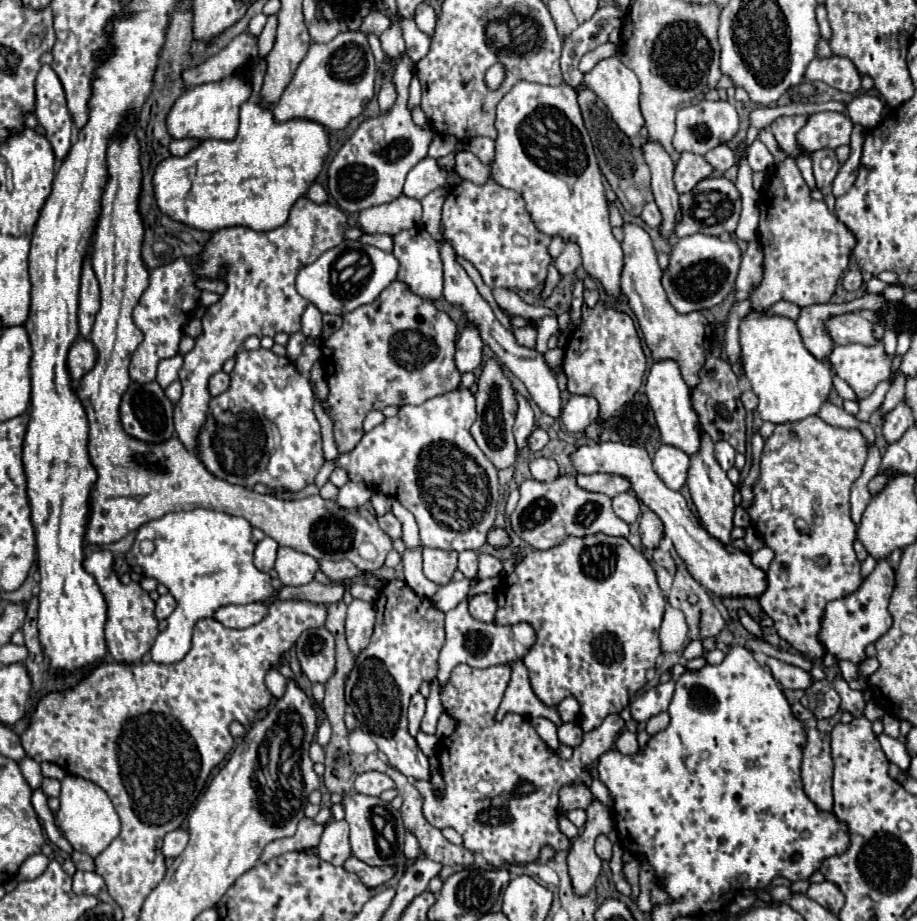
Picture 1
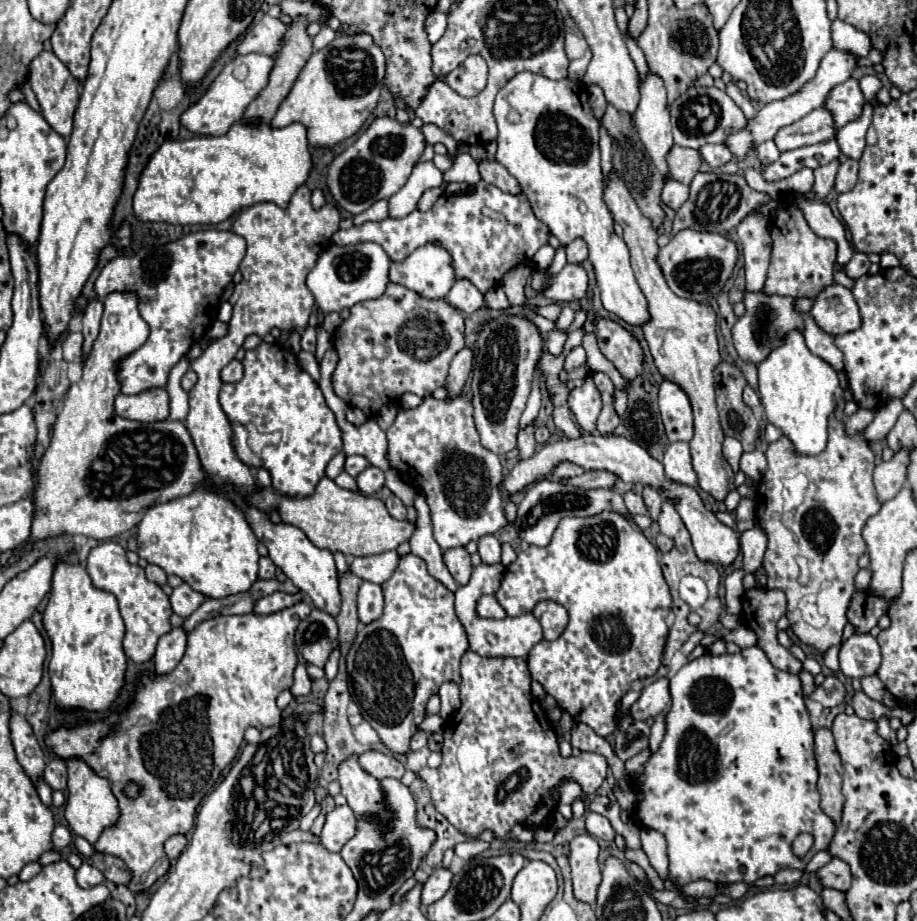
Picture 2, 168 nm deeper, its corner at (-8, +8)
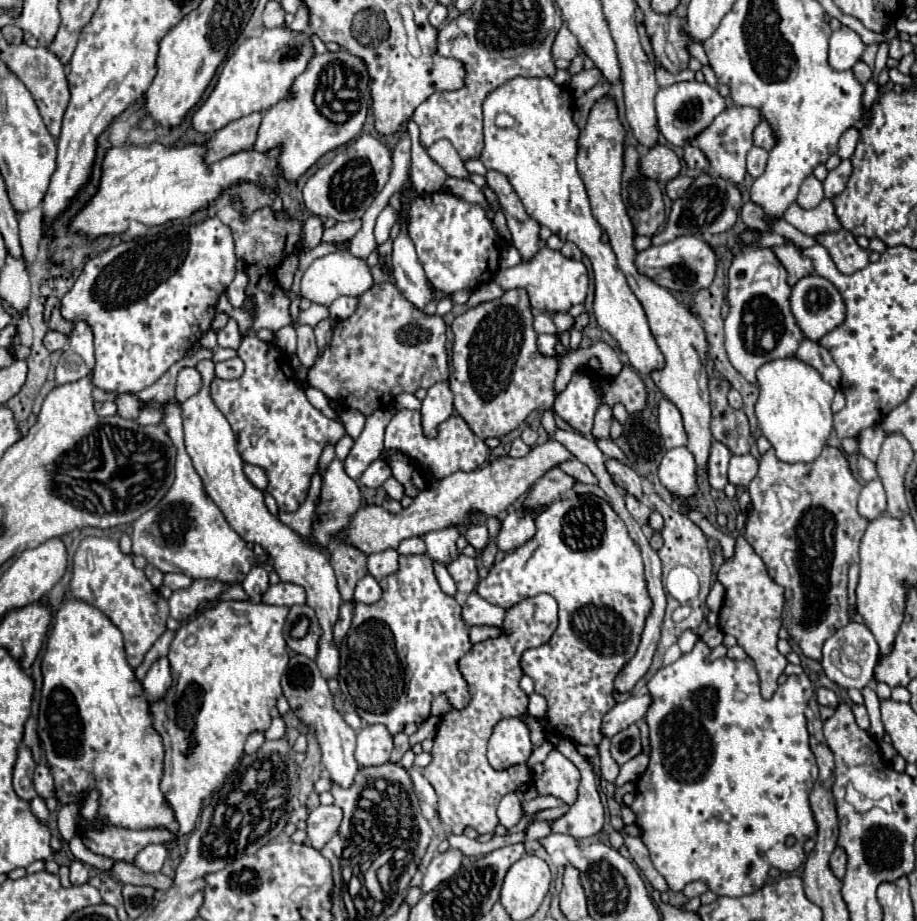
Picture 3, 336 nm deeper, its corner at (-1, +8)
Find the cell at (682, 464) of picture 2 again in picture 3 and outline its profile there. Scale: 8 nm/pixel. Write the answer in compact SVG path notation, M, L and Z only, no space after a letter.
M671 448L659 464L659 480L679 498L689 498L695 490L695 460L687 448Z

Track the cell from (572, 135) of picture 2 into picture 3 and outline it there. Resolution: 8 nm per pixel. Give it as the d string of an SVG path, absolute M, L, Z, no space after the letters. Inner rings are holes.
M513 78L493 90L483 102L485 148L481 162L489 170L505 174L519 194L527 214L541 226L547 226L561 242L575 242L591 260L595 274L593 314L597 324L605 328L627 354L631 366L639 374L663 368L665 358L649 330L641 302L627 286L625 274L617 268L617 256L609 244L601 240L601 226L591 214L589 198L577 170L579 128L573 122L573 96L565 86L557 86L551 78ZM509 112L517 124L513 128L497 128L495 116Z

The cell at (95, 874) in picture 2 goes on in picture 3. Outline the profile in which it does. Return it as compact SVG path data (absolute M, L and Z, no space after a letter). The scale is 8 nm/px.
M75 860L71 864L71 884L85 884L87 880L89 880L89 866Z

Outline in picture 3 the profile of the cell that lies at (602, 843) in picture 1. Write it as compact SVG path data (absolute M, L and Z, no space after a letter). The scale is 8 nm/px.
M561 740L557 750L569 758L581 770L581 784L579 784L579 798L569 808L569 812L561 818L549 820L551 832L569 834L573 838L589 838L601 832L603 828L603 806L599 792L595 788L595 774L591 764L577 752L571 740Z

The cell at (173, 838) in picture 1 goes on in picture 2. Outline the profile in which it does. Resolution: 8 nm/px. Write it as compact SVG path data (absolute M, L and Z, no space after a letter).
M172 836L166 844L164 844L164 850L166 850L166 856L170 860L176 860L180 856L180 852L184 850L186 846L186 836Z

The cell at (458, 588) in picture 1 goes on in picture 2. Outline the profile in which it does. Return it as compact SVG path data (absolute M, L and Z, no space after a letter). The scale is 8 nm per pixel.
M492 534L478 538L478 552L480 552L484 564L500 562L500 542Z

